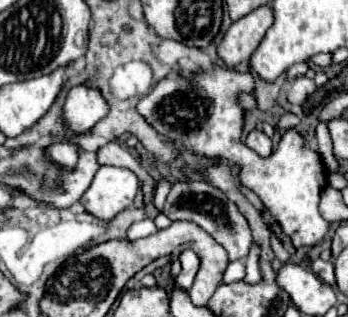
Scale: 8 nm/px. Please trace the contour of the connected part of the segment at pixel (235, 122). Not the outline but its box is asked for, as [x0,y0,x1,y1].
[138,67,330,247]

